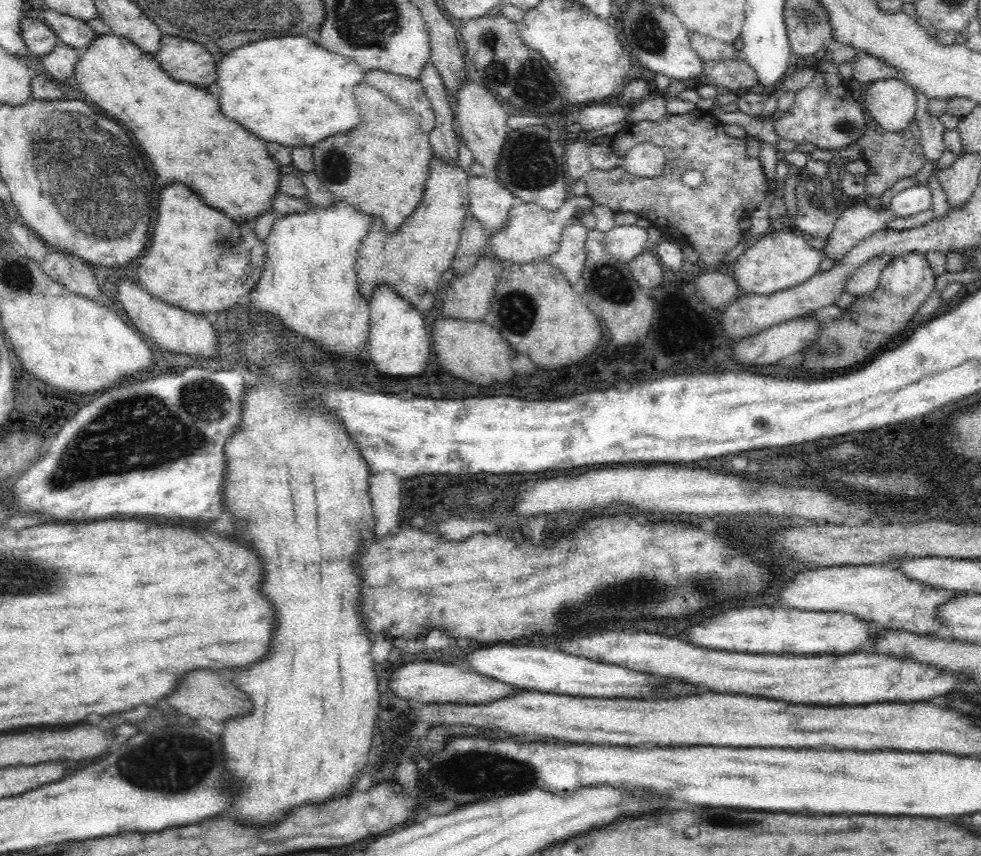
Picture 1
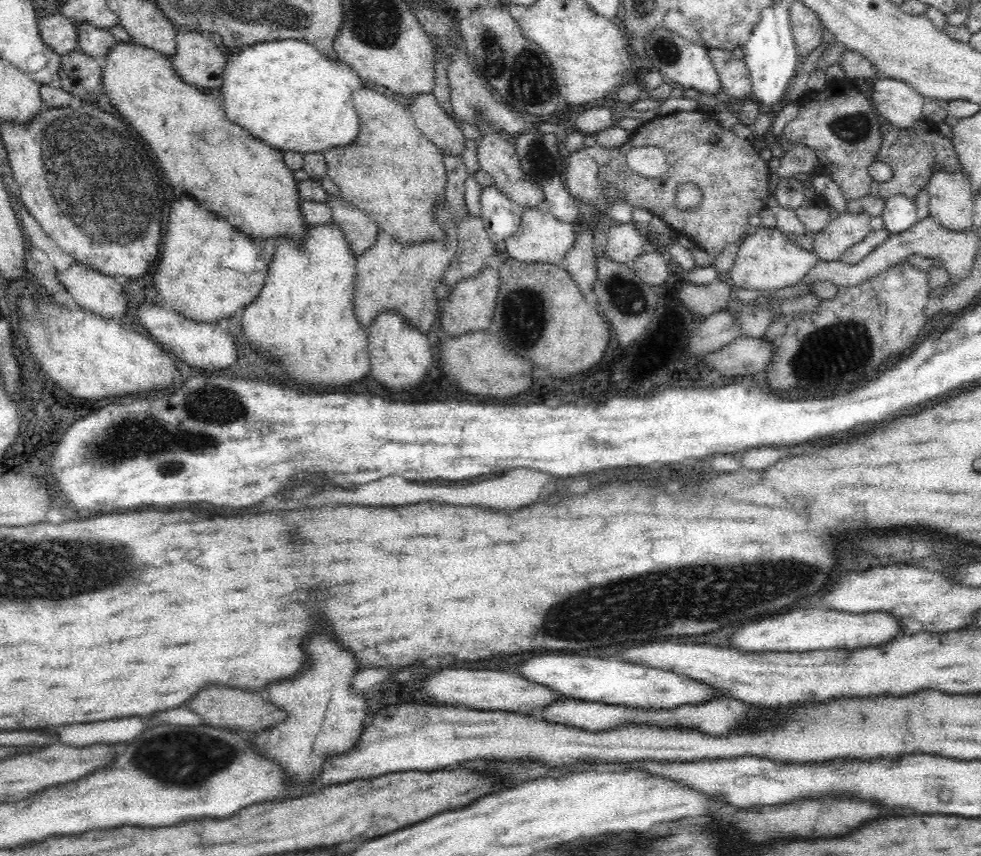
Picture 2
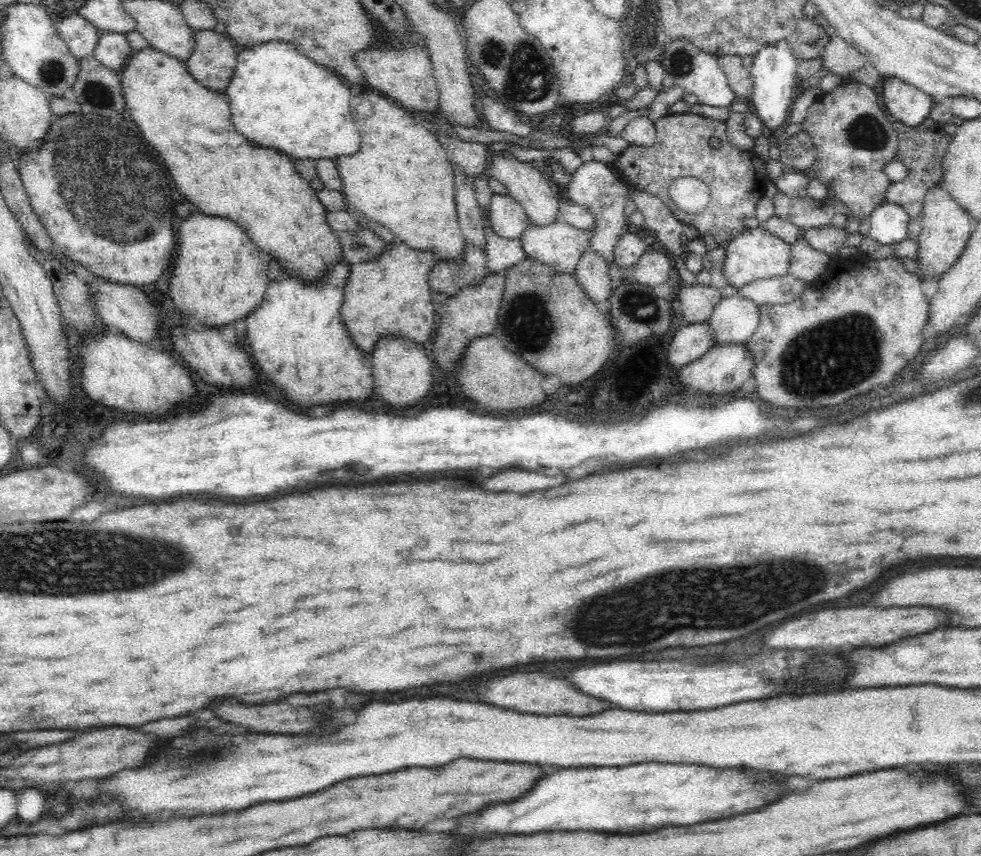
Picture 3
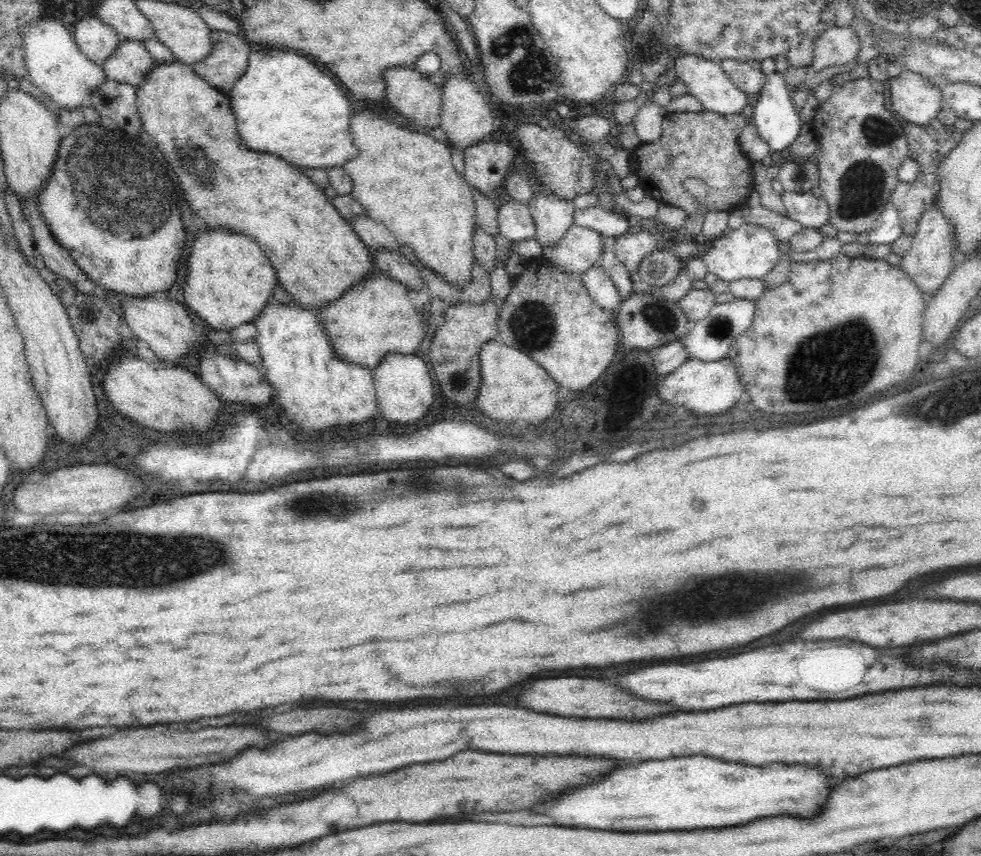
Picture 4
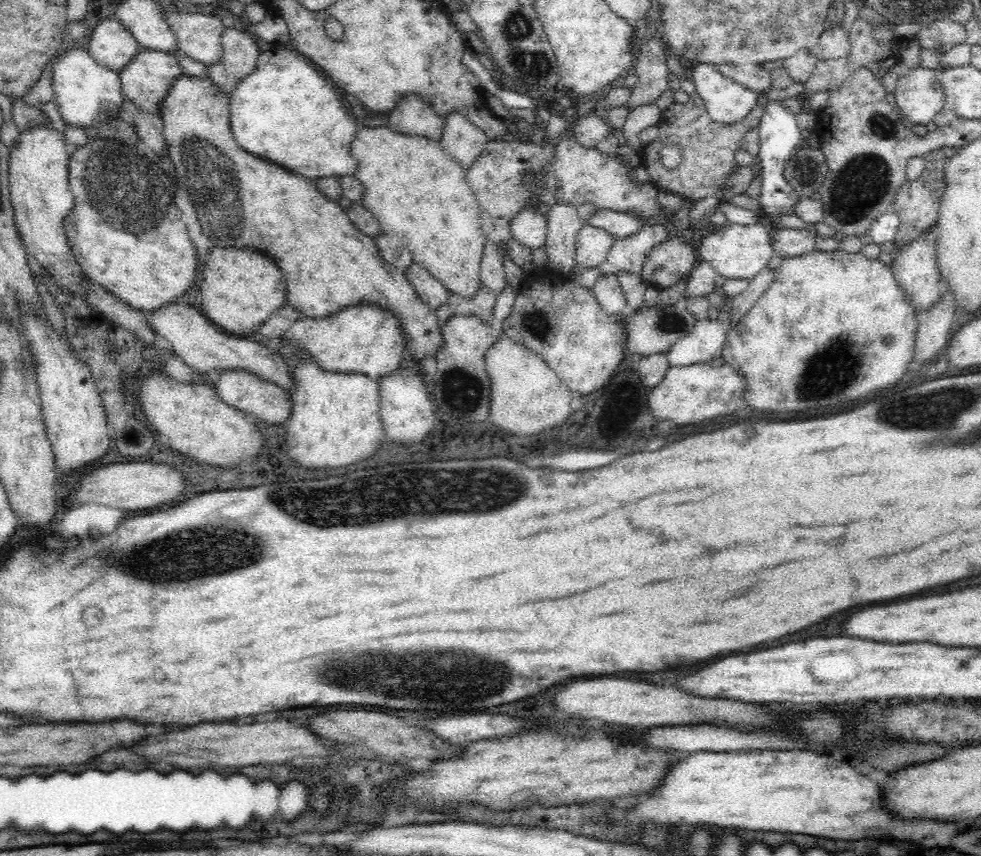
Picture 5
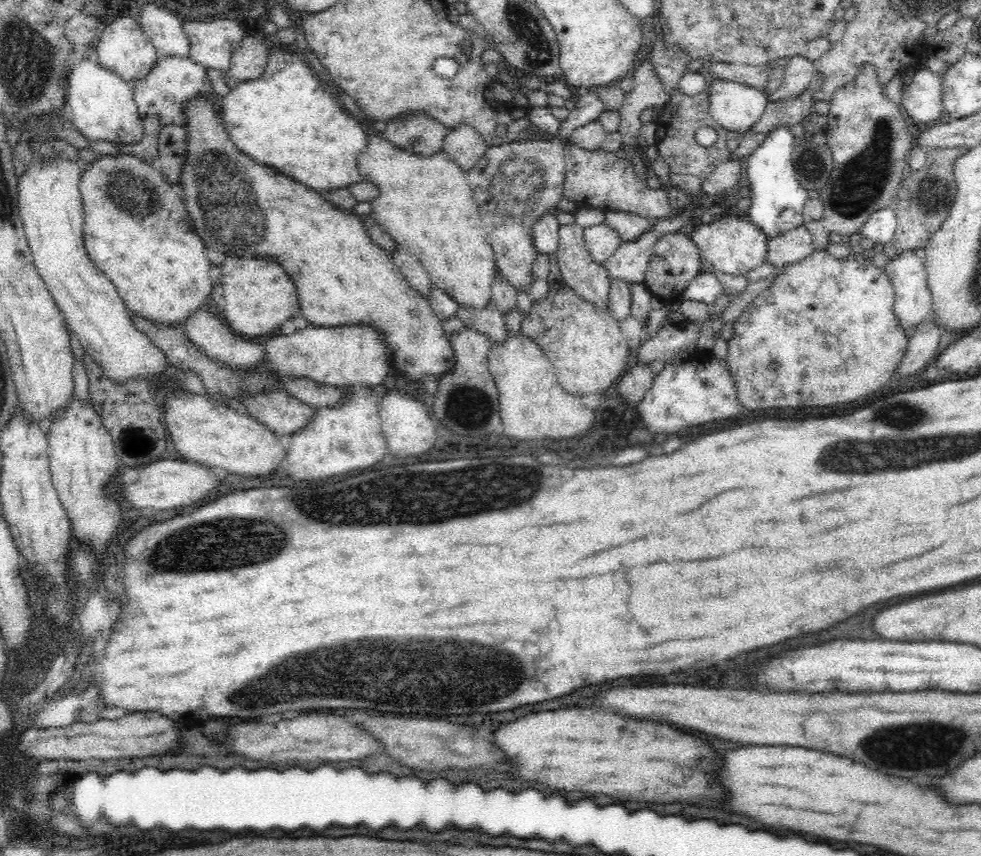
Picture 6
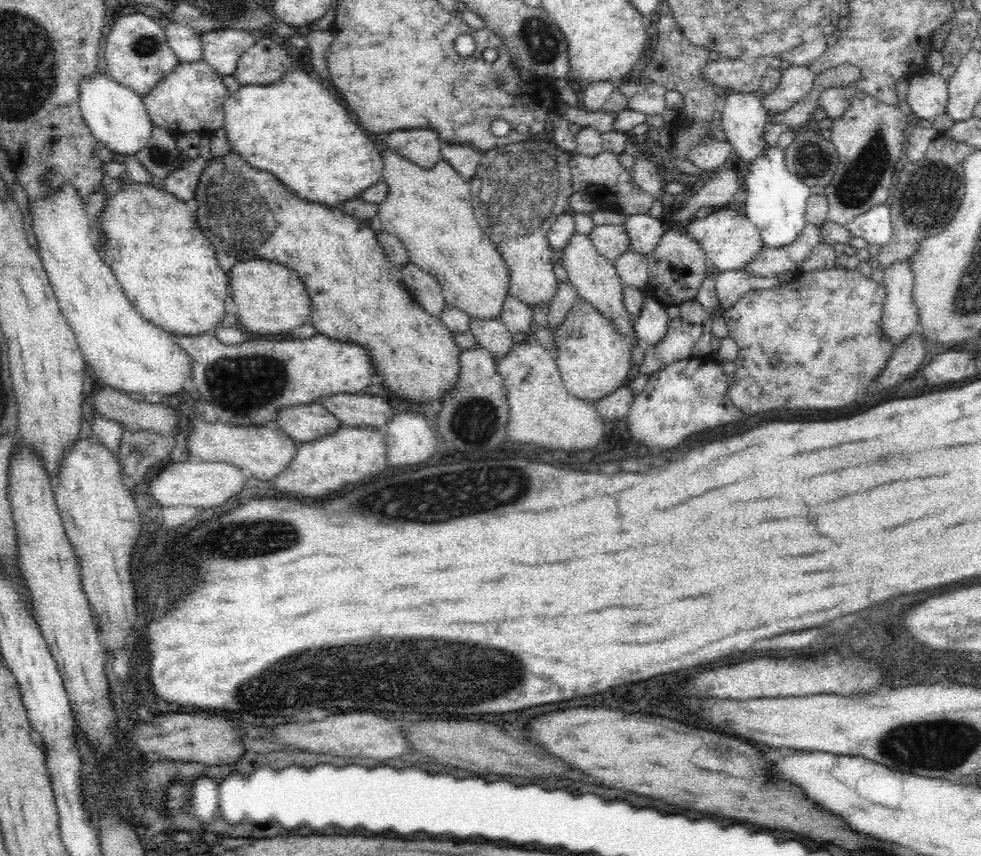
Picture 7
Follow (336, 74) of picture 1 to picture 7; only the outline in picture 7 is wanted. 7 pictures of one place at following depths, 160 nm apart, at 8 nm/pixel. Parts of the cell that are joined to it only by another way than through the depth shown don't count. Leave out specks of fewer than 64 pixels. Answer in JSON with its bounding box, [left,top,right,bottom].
[224,68,384,207]

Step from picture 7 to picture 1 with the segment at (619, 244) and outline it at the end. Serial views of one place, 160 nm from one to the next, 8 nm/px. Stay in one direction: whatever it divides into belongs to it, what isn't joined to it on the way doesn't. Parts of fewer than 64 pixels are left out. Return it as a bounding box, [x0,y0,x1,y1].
[487,196,594,264]

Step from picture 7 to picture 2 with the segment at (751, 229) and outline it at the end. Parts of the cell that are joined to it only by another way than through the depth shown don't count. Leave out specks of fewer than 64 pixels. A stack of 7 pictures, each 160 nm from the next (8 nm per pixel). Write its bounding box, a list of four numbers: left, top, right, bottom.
[729,227,818,290]

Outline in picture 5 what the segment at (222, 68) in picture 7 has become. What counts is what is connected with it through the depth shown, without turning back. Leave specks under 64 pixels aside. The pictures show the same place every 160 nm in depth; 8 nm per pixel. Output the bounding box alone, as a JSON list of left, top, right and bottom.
[161,5,225,65]

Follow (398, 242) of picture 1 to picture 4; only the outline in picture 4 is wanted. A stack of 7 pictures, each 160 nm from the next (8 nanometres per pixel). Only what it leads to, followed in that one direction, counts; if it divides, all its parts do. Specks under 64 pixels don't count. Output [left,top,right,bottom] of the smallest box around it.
[319,270,430,370]

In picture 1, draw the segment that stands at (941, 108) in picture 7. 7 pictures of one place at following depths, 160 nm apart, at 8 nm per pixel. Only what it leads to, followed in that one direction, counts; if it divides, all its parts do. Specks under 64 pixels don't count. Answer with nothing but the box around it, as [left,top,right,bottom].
[861,80,917,132]

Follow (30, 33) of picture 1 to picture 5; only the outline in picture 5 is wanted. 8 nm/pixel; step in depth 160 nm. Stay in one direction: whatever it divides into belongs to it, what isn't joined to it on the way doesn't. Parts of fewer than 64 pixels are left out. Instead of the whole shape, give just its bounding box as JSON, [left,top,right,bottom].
[88,18,139,70]

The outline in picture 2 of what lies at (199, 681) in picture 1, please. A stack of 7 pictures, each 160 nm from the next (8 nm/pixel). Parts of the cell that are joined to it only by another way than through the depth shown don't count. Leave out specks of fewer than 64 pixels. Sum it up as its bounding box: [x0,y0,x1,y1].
[186,684,286,732]

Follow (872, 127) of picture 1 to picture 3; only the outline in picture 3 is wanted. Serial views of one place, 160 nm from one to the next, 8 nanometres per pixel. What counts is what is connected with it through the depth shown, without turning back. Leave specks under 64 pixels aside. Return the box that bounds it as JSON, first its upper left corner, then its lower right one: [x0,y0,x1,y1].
[884,117,952,219]

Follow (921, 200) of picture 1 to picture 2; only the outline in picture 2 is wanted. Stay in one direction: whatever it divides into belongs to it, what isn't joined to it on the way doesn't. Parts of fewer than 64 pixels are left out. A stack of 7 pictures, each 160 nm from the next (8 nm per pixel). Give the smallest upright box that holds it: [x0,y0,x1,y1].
[881,194,917,234]

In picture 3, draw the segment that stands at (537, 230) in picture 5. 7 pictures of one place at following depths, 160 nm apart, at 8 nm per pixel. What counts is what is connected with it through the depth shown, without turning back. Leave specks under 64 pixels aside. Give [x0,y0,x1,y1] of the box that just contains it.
[487,193,529,238]

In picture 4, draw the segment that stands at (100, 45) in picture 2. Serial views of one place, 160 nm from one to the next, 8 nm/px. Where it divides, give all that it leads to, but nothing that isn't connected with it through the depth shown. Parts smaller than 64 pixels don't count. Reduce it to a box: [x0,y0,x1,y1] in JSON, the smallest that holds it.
[101,38,154,86]

